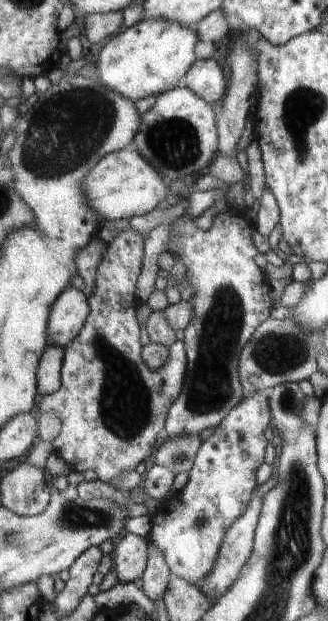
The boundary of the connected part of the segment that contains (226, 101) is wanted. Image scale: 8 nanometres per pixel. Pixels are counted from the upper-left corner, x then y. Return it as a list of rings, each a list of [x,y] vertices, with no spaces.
[[[241,34],[234,42],[226,59],[226,63],[230,68],[230,77],[226,82],[224,95],[219,100],[219,104],[222,105],[222,112],[215,122],[217,131],[217,154],[220,155],[232,155],[232,151],[234,151],[234,147],[238,143],[240,133],[242,133],[244,121],[250,115],[248,97],[256,89],[256,55],[242,43]]]

